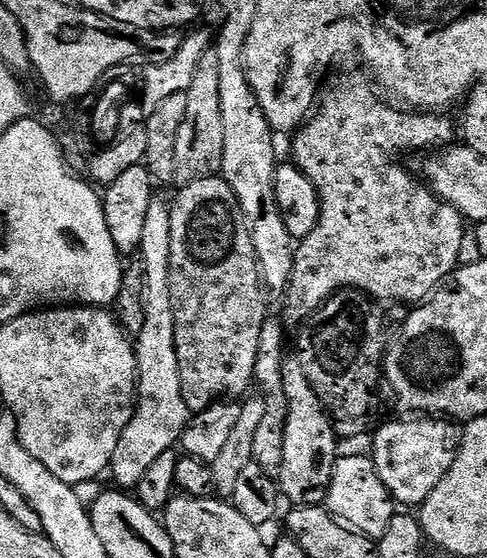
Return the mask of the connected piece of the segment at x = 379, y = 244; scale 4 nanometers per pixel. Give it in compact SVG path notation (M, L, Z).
M361 74L346 75L336 90L336 98L325 102L323 99L295 135L291 157L310 184L314 184L320 197L320 215L314 230L299 239L292 256L286 291L288 303L284 306L284 314L292 322L303 323L311 318L333 294L342 290L359 290L380 304L419 304L460 266L458 251L462 249L466 219L450 203L437 198L423 181L412 179L400 163L403 154L415 150L432 152L453 145L451 120L440 112L405 112L395 105L387 106L378 95L372 94L373 83Z

